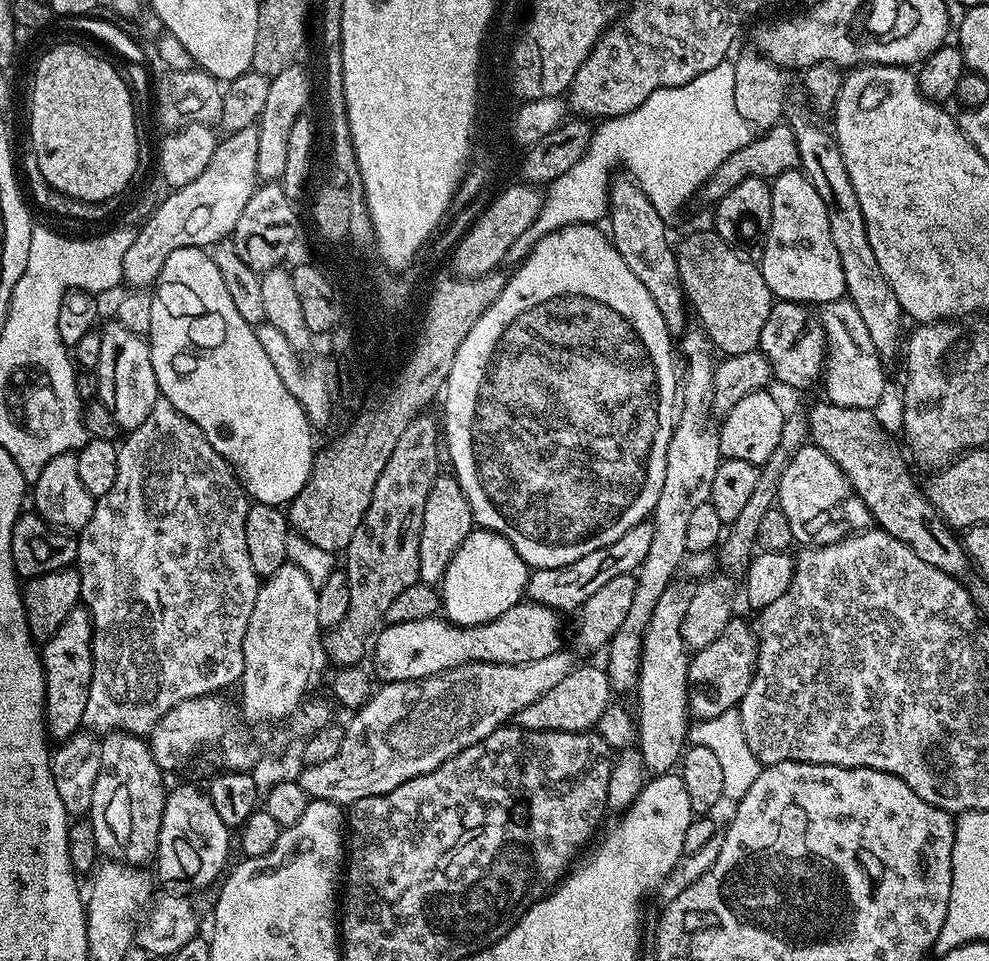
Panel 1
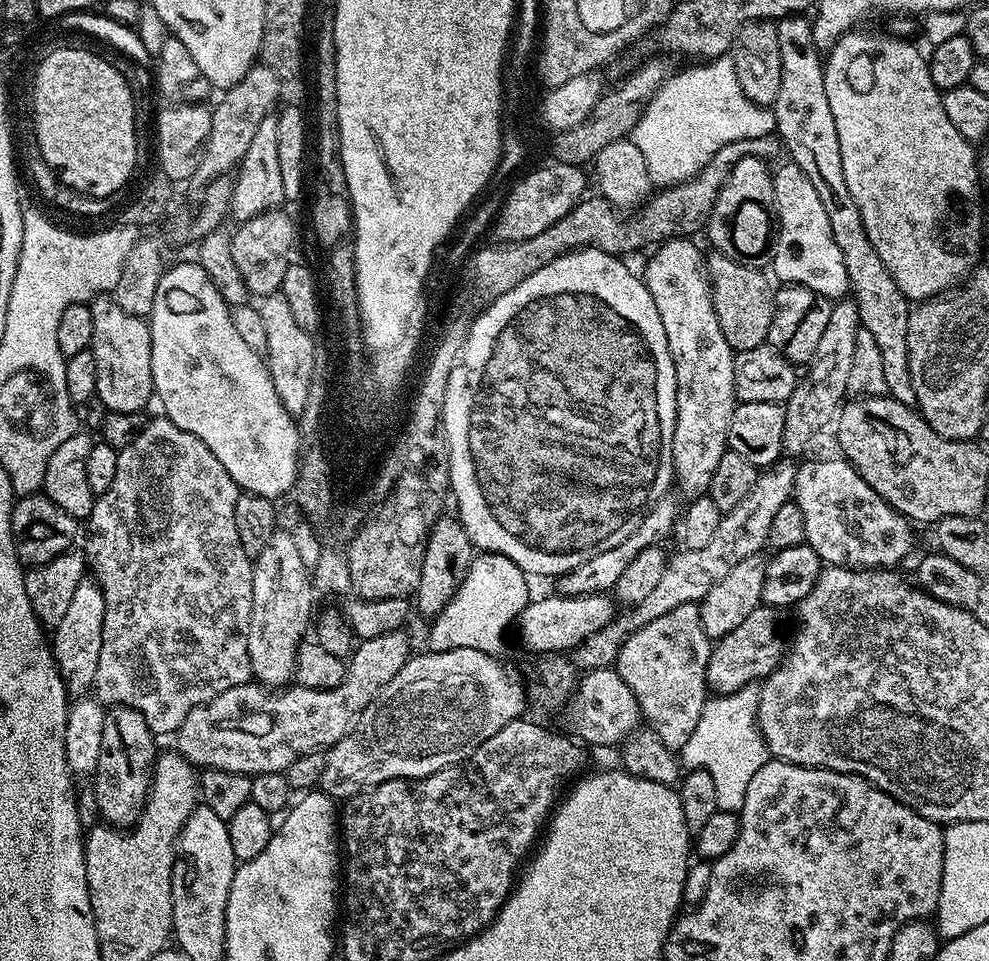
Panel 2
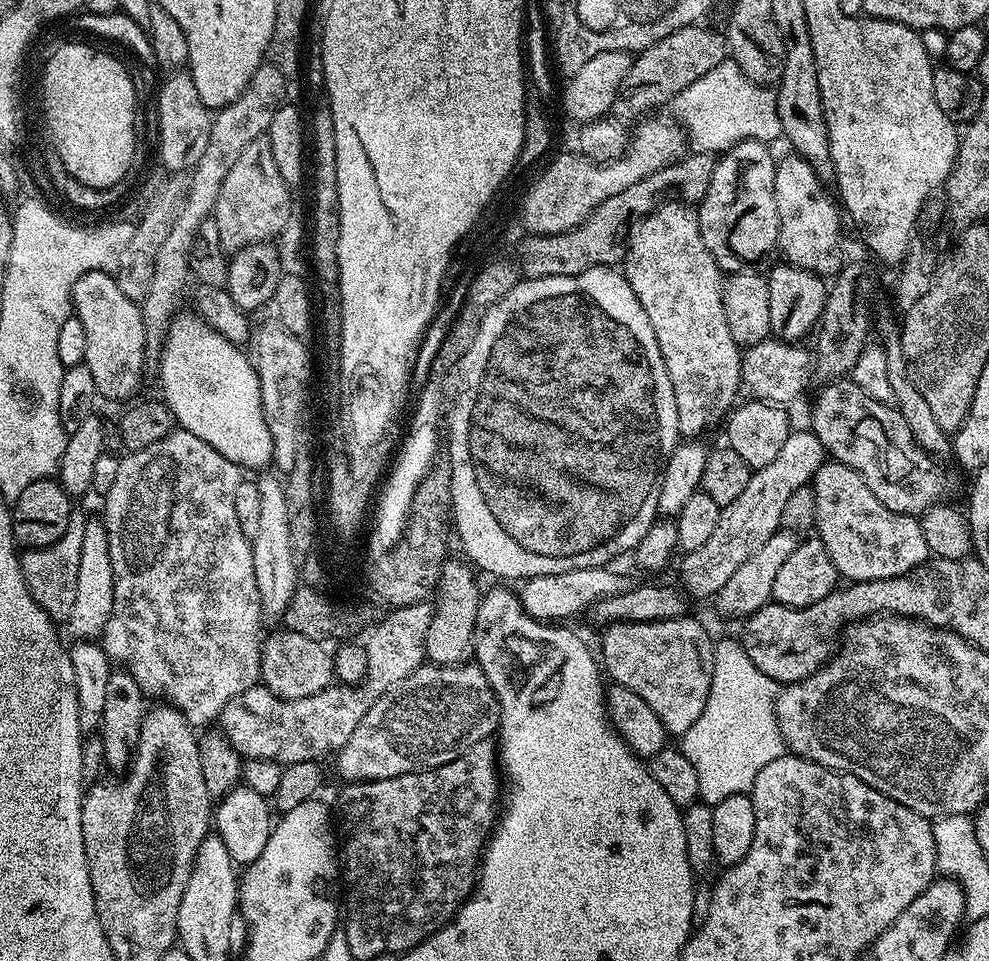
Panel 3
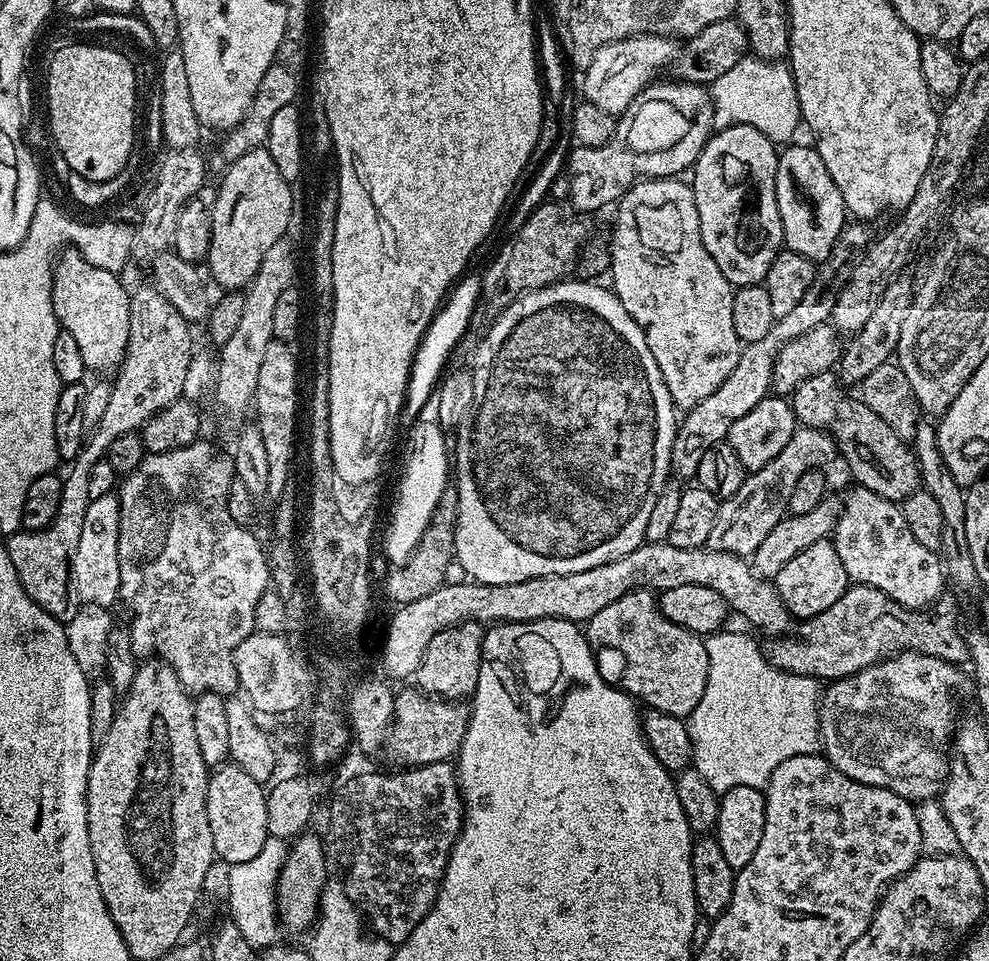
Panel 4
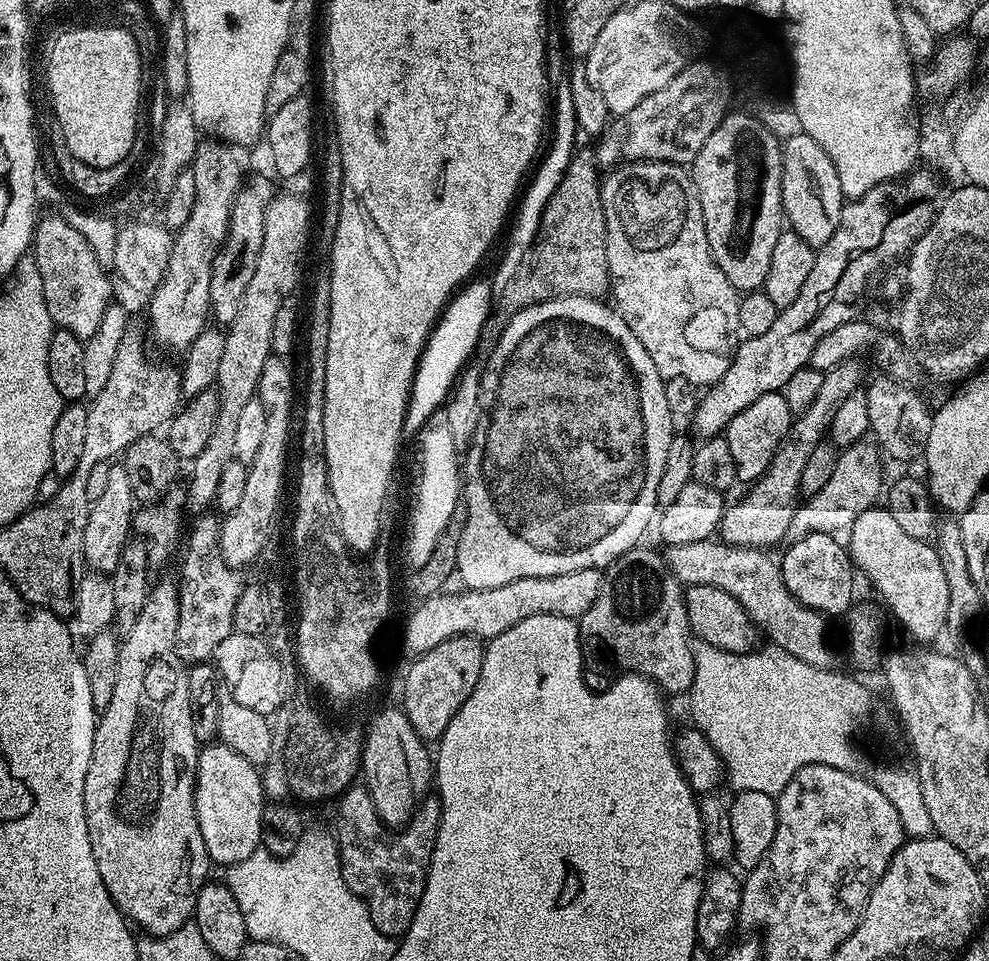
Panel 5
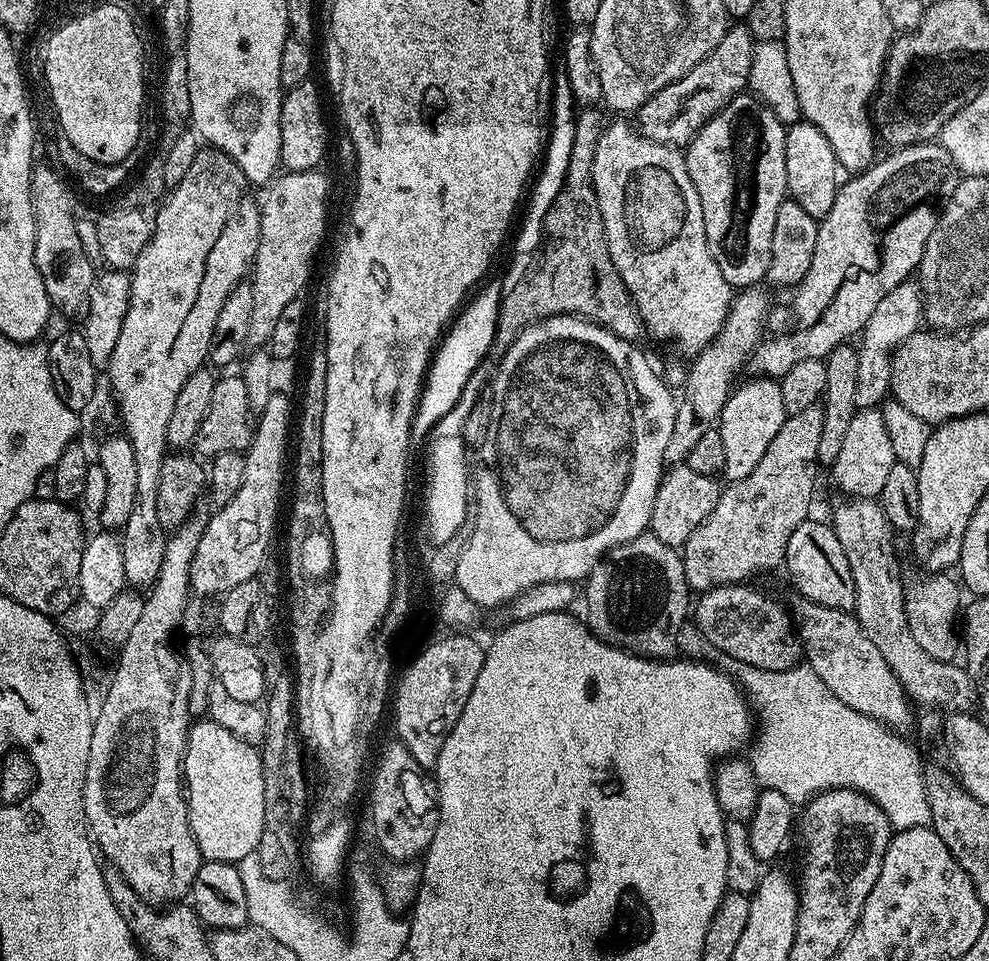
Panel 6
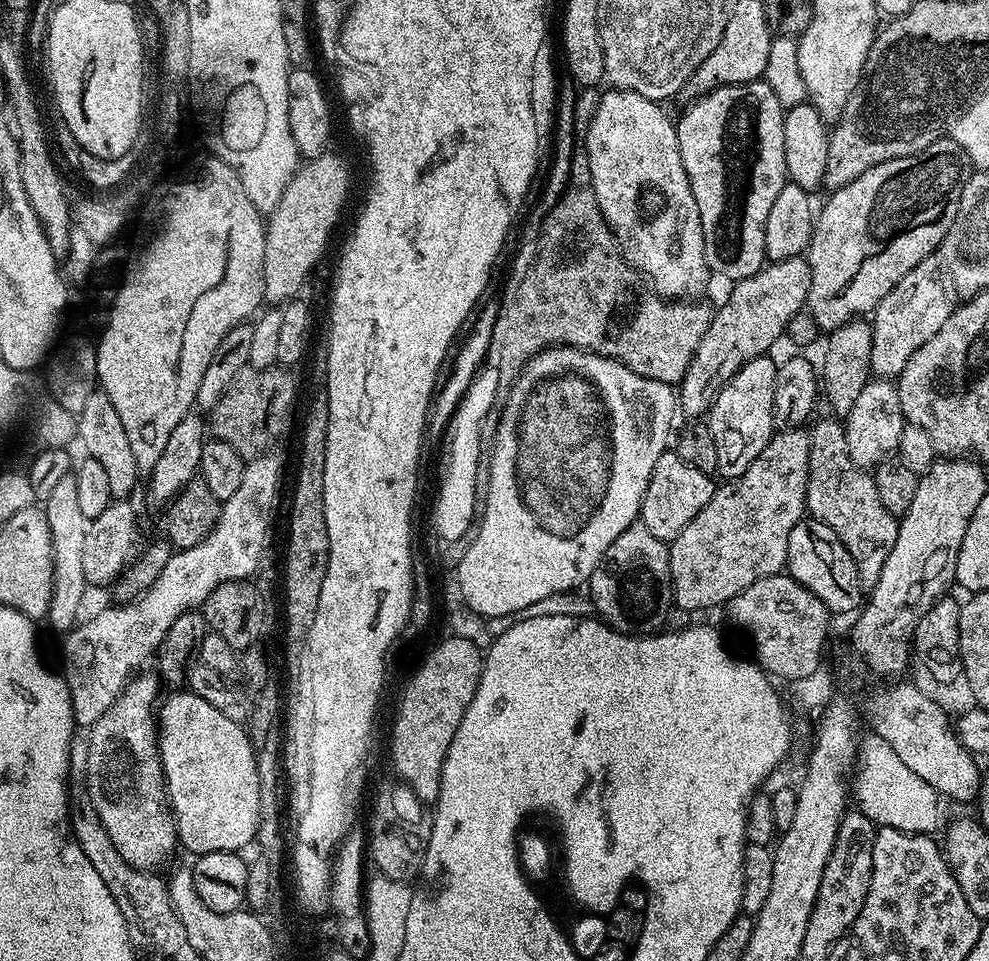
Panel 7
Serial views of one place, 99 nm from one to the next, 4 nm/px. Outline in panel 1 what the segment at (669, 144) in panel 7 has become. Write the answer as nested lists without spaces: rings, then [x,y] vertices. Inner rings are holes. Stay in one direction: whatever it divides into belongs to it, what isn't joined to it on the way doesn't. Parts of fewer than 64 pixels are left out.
[[[697,330],[688,340],[688,365],[685,368],[683,365],[682,368],[682,403],[679,405],[678,415],[674,421],[670,446],[666,450],[666,482],[662,482],[662,494],[658,494],[656,509],[650,517],[654,538],[650,542],[650,551],[646,553],[646,558],[641,562],[638,571],[635,573],[636,590],[630,611],[626,614],[622,626],[618,626],[618,630],[606,645],[606,653],[608,652],[606,671],[608,680],[612,684],[613,693],[616,694],[620,694],[620,692],[632,694],[636,691],[642,646],[644,645],[644,631],[654,614],[654,606],[658,606],[658,598],[662,598],[662,590],[666,590],[666,586],[672,583],[684,563],[685,555],[688,552],[686,546],[688,519],[692,517],[695,508],[709,503],[710,486],[714,486],[714,473],[718,471],[722,459],[720,455],[720,430],[717,421],[715,419],[712,419],[713,421],[708,420],[712,406],[714,374],[716,373],[716,364],[714,359],[712,360],[712,356],[714,357],[714,349],[707,333],[703,330]]]

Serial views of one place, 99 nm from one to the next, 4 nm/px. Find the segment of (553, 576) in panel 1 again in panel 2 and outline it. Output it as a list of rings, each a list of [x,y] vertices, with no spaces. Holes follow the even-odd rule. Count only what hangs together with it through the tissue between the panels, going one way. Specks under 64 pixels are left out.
[[[665,494],[662,498],[658,498],[643,522],[634,530],[634,534],[626,538],[626,542],[614,546],[614,550],[602,550],[602,554],[594,554],[588,560],[584,560],[582,566],[574,566],[574,570],[555,577],[555,591],[561,596],[589,596],[595,592],[607,593],[615,589],[619,576],[626,571],[626,566],[630,566],[630,562],[634,562],[634,558],[638,558],[638,554],[642,554],[642,550],[657,547],[664,542],[660,540],[666,539],[671,530],[673,533],[682,512],[681,501],[673,496]]]

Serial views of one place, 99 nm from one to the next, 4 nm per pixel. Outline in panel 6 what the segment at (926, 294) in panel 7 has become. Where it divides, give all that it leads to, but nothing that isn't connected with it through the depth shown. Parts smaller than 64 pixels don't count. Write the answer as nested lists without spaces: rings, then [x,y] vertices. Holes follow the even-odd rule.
[[[902,283],[890,290],[882,302],[878,302],[878,310],[870,314],[870,322],[866,322],[859,341],[861,344],[858,344],[858,386],[854,388],[857,409],[876,408],[889,395],[892,387],[892,354],[897,346],[906,342],[906,338],[921,331],[923,320],[924,298],[919,283]]]

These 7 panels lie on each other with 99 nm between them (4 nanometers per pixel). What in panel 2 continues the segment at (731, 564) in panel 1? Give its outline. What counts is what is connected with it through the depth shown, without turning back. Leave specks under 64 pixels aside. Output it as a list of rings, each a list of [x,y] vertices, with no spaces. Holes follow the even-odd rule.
[[[851,298],[837,299],[830,310],[830,322],[826,322],[826,330],[818,342],[818,350],[814,350],[814,358],[803,369],[790,398],[783,401],[786,426],[782,426],[782,446],[785,457],[803,457],[812,439],[827,424],[829,427],[830,421],[845,403],[849,395],[850,370],[854,370],[854,350],[859,329],[860,315],[856,301]]]

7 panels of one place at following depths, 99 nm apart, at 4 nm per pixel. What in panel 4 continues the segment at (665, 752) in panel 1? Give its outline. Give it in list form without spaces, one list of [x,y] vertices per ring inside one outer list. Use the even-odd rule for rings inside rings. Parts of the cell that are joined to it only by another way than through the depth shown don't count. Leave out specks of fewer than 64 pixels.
[[[636,588],[633,592],[622,594],[622,598],[602,606],[594,618],[586,621],[586,639],[594,653],[596,669],[600,671],[601,678],[620,691],[627,692],[641,705],[687,718],[701,701],[707,680],[704,641],[696,633],[666,619],[658,610],[657,597],[649,589]]]

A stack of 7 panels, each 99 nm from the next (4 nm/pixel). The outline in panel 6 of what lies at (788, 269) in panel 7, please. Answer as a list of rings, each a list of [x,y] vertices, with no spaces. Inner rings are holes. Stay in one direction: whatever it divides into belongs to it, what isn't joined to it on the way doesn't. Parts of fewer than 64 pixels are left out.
[[[753,286],[737,291],[728,309],[726,322],[722,330],[699,353],[693,357],[691,368],[687,369],[682,385],[682,398],[677,403],[674,427],[670,439],[666,442],[664,460],[667,465],[675,466],[685,463],[691,448],[710,429],[717,425],[722,406],[728,401],[736,374],[748,363],[752,351],[760,345],[765,335],[765,320],[770,309],[770,301],[760,293],[759,287]]]

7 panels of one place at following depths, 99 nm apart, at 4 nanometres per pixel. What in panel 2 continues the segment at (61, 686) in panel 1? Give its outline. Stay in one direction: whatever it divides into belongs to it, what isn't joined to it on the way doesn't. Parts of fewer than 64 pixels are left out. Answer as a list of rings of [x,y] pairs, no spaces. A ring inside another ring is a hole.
[[[86,578],[78,582],[74,589],[74,599],[66,610],[62,622],[51,633],[50,643],[52,653],[56,659],[56,665],[60,671],[60,677],[64,679],[64,685],[68,687],[68,695],[72,698],[79,698],[89,693],[96,682],[96,671],[98,670],[98,654],[102,654],[102,622],[106,618],[106,598],[102,598],[102,590],[95,579]]]

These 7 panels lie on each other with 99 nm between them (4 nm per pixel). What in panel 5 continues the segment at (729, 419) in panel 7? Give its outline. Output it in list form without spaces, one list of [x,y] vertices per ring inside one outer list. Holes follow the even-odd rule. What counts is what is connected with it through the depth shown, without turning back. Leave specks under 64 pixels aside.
[[[778,391],[762,394],[758,402],[750,402],[750,406],[742,410],[742,414],[738,414],[728,423],[726,439],[730,446],[730,455],[734,457],[736,479],[741,485],[751,485],[764,475],[780,445],[788,439],[793,419],[794,414],[783,391]]]

